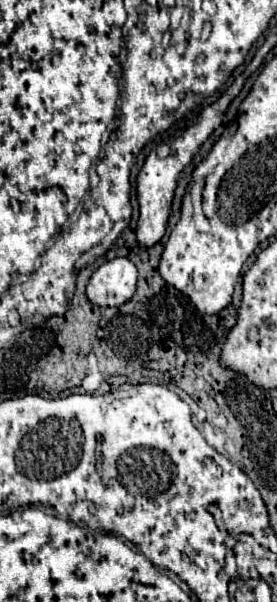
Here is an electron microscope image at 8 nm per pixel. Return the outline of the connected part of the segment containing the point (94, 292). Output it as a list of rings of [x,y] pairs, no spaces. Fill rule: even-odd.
[[[115,258],[99,266],[89,284],[87,296],[95,306],[121,306],[137,290],[137,268],[129,258]]]

